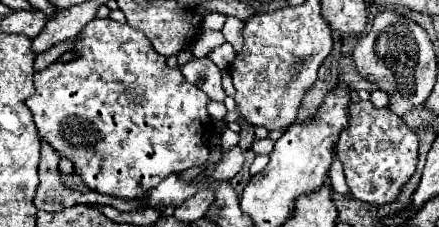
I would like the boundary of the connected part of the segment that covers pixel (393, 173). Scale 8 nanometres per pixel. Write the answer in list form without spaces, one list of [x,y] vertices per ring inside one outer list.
[[[370,101],[350,105],[350,125],[337,143],[346,183],[352,195],[368,205],[394,203],[418,165],[418,135],[388,107],[376,109]]]

